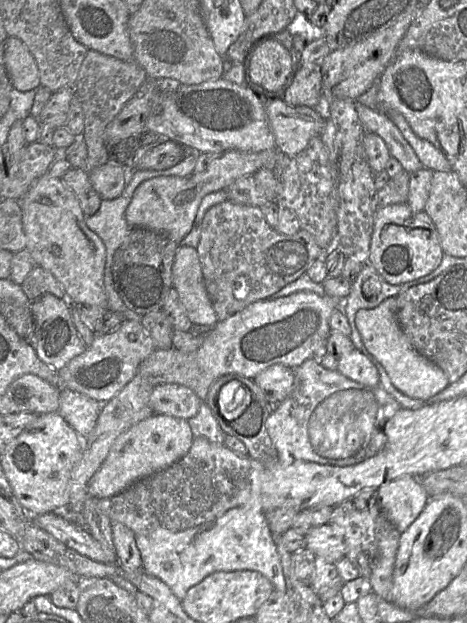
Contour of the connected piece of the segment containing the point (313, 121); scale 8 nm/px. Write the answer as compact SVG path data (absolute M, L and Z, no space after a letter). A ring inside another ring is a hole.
M265 99L265 110L276 148L289 158L303 151L313 137L320 136L325 125L319 108L293 107L282 99Z

